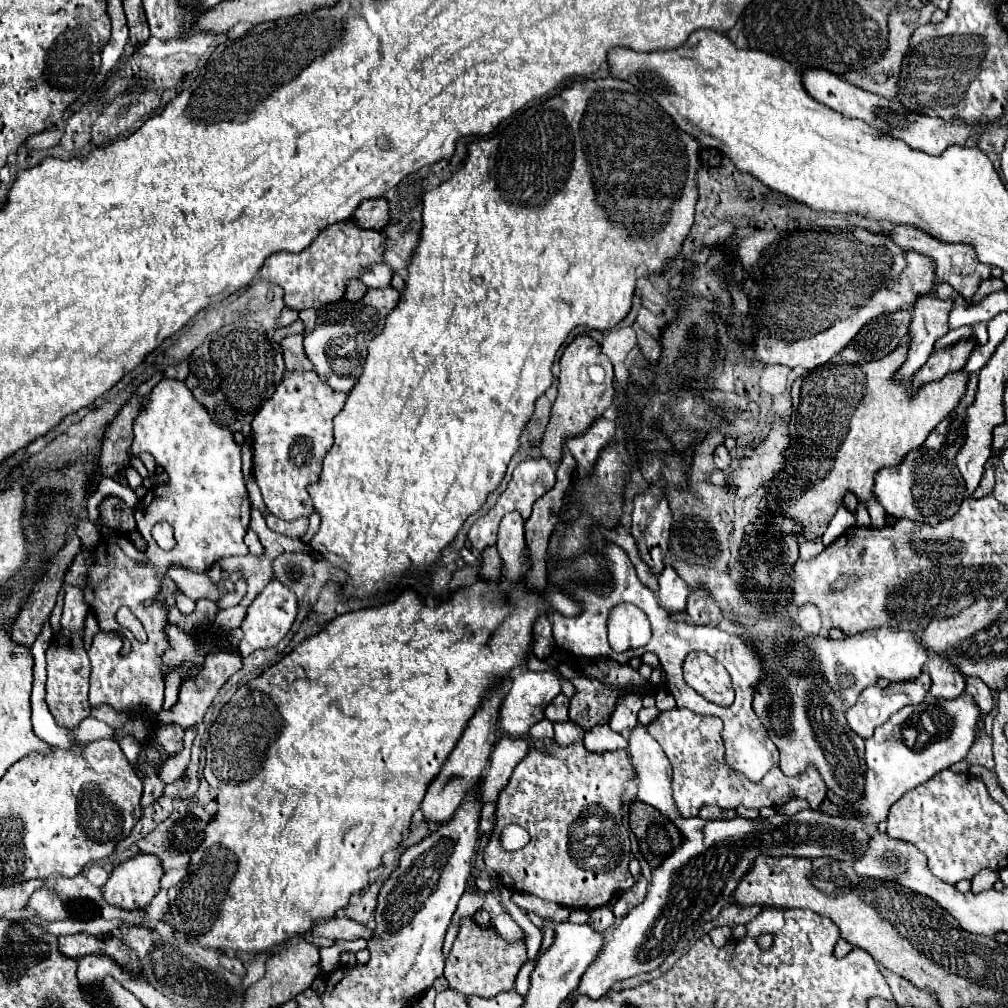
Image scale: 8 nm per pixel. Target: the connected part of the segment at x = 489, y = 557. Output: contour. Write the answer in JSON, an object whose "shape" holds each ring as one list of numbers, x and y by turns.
{"shape":[[494,546,486,548,482,552,482,568,480,568,480,578,486,582,498,582,502,578,502,560,496,552]]}

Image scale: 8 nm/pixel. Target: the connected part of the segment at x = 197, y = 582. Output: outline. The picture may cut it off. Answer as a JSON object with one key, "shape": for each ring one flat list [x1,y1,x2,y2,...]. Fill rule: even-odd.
{"shape":[[170,566,168,568,168,576,174,580,174,584,178,586,178,590,182,594,186,594,192,600,200,600,200,598,208,598,212,602,218,602,228,590,220,584,214,584,208,574,192,574,192,570,180,568,180,566]]}

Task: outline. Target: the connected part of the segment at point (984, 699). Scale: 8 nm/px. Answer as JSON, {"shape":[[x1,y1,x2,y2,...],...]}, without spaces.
{"shape":[[968,676,964,692,966,692,966,694,970,694,970,696,978,702,978,706,980,706,980,710,982,710,982,716,986,716,986,714,994,708,994,698,992,698,992,692,990,692,990,688,988,688,982,680]]}

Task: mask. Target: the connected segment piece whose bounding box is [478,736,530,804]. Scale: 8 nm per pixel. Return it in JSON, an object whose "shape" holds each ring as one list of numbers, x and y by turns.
{"shape":[[500,738,490,754,490,766,480,780,480,802,496,802,500,790,508,784,512,770,528,752,530,742,522,738]]}

